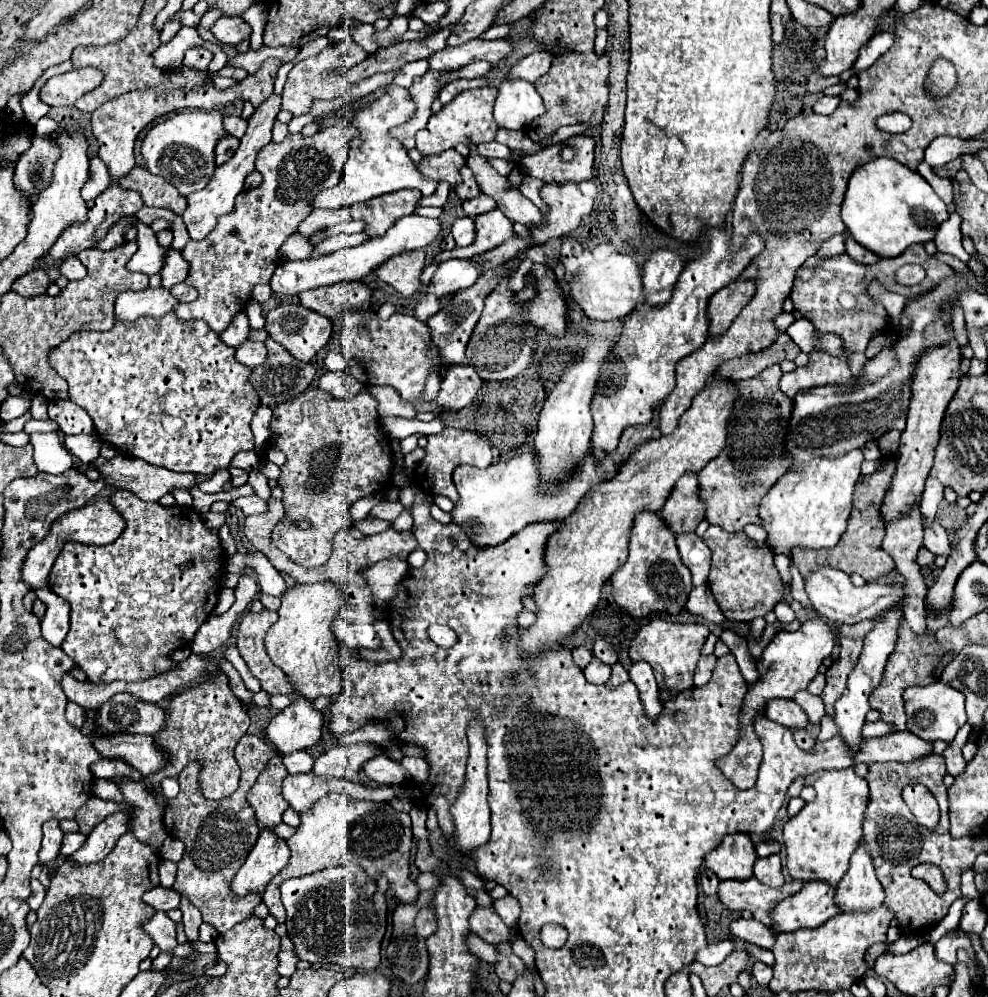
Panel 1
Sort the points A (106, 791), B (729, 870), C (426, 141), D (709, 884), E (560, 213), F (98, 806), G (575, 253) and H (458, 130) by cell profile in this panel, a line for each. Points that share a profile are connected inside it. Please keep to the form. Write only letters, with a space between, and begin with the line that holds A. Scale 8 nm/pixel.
A
B
C H
D
E
F
G

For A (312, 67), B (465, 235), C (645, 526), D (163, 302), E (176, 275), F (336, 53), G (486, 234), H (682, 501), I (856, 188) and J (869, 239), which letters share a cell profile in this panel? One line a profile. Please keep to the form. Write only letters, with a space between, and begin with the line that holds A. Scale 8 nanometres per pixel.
A F
B
C
D
E
G
H
I J

